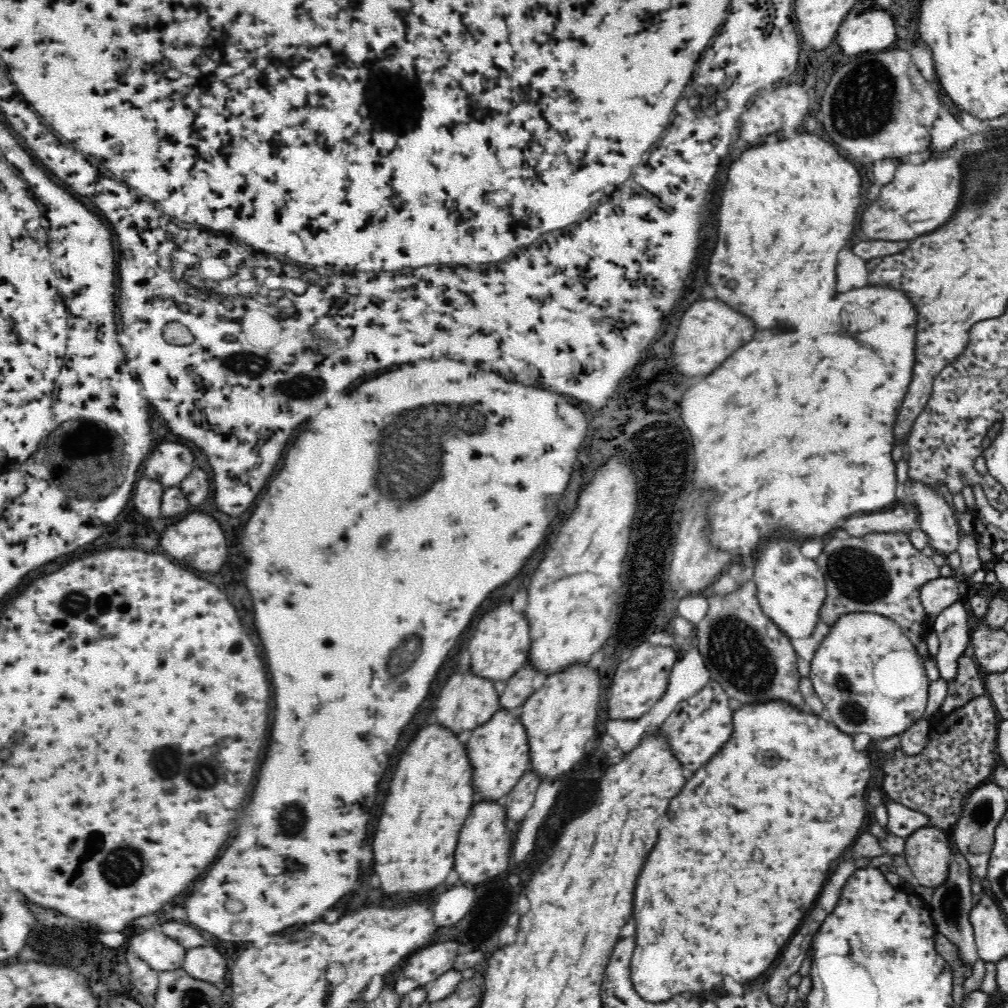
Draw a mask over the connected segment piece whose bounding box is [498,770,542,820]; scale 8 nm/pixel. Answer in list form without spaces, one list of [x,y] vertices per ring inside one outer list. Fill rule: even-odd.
[[[526,771],[515,784],[514,789],[498,802],[505,808],[507,818],[522,820],[536,802],[536,792],[542,782],[541,776]]]

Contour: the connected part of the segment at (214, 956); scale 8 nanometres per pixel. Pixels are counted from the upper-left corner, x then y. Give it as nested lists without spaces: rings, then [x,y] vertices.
[[[196,947],[186,952],[184,970],[198,980],[206,980],[216,985],[226,978],[226,960],[214,948]]]

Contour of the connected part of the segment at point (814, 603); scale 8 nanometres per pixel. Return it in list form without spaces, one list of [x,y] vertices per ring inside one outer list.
[[[772,538],[760,548],[753,571],[756,596],[764,614],[792,640],[808,638],[826,598],[825,578],[817,561],[802,554],[798,540]]]

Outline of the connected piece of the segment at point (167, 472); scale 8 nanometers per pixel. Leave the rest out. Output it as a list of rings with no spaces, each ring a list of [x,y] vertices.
[[[164,442],[150,454],[150,458],[146,458],[144,474],[152,480],[158,480],[166,489],[178,487],[186,474],[190,474],[192,464],[194,454],[190,448],[174,442]]]

